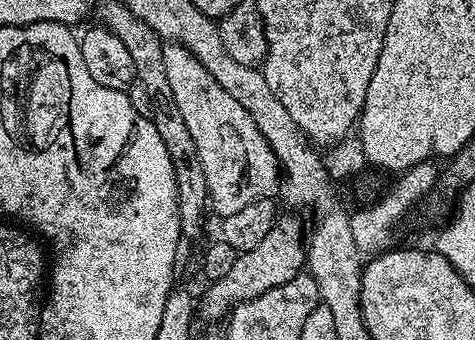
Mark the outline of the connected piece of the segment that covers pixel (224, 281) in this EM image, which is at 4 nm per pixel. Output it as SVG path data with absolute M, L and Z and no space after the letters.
M281 217L275 226L266 232L266 240L258 244L258 248L237 253L234 268L226 272L216 282L208 282L208 291L198 298L198 314L208 322L227 319L232 308L240 302L248 302L251 298L262 296L270 288L278 288L278 284L286 284L286 280L294 280L306 266L306 230L300 227L296 218Z

